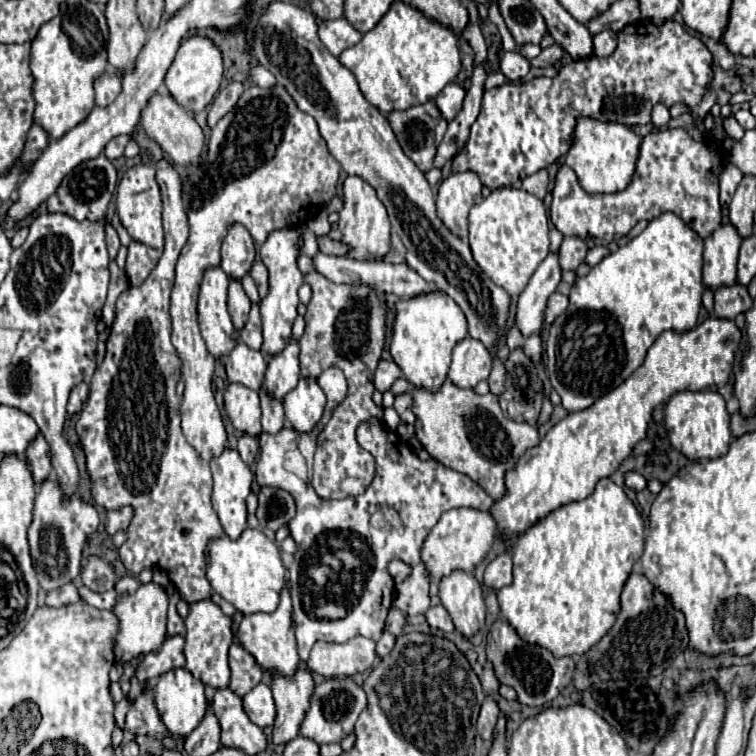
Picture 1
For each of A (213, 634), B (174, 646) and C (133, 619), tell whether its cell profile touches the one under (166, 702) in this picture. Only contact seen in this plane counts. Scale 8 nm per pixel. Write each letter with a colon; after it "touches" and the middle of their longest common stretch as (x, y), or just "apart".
A: touches (193, 675)
B: touches (167, 671)
C: apart

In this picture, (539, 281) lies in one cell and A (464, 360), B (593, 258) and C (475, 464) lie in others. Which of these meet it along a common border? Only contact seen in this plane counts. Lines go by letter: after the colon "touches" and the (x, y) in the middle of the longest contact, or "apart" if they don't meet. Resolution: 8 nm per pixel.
A: apart
B: apart
C: apart

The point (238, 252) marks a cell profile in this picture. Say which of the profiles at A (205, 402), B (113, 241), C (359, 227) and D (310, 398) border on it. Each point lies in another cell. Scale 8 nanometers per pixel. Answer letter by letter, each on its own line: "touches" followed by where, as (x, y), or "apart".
A: touches (226, 233)
B: apart
C: apart
D: apart

